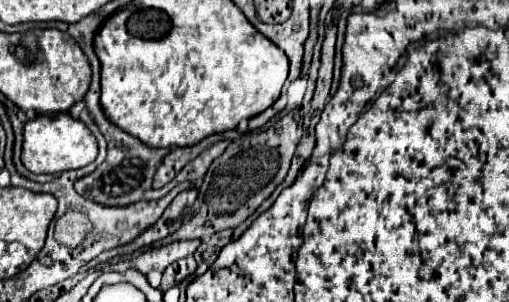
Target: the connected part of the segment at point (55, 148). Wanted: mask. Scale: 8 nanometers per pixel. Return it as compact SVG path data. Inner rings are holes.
M68 113L38 115L36 119L32 119L24 125L22 163L28 171L32 171L36 175L80 169L80 167L92 163L96 159L96 155L98 155L98 143L94 139L94 135L82 121L72 119Z

